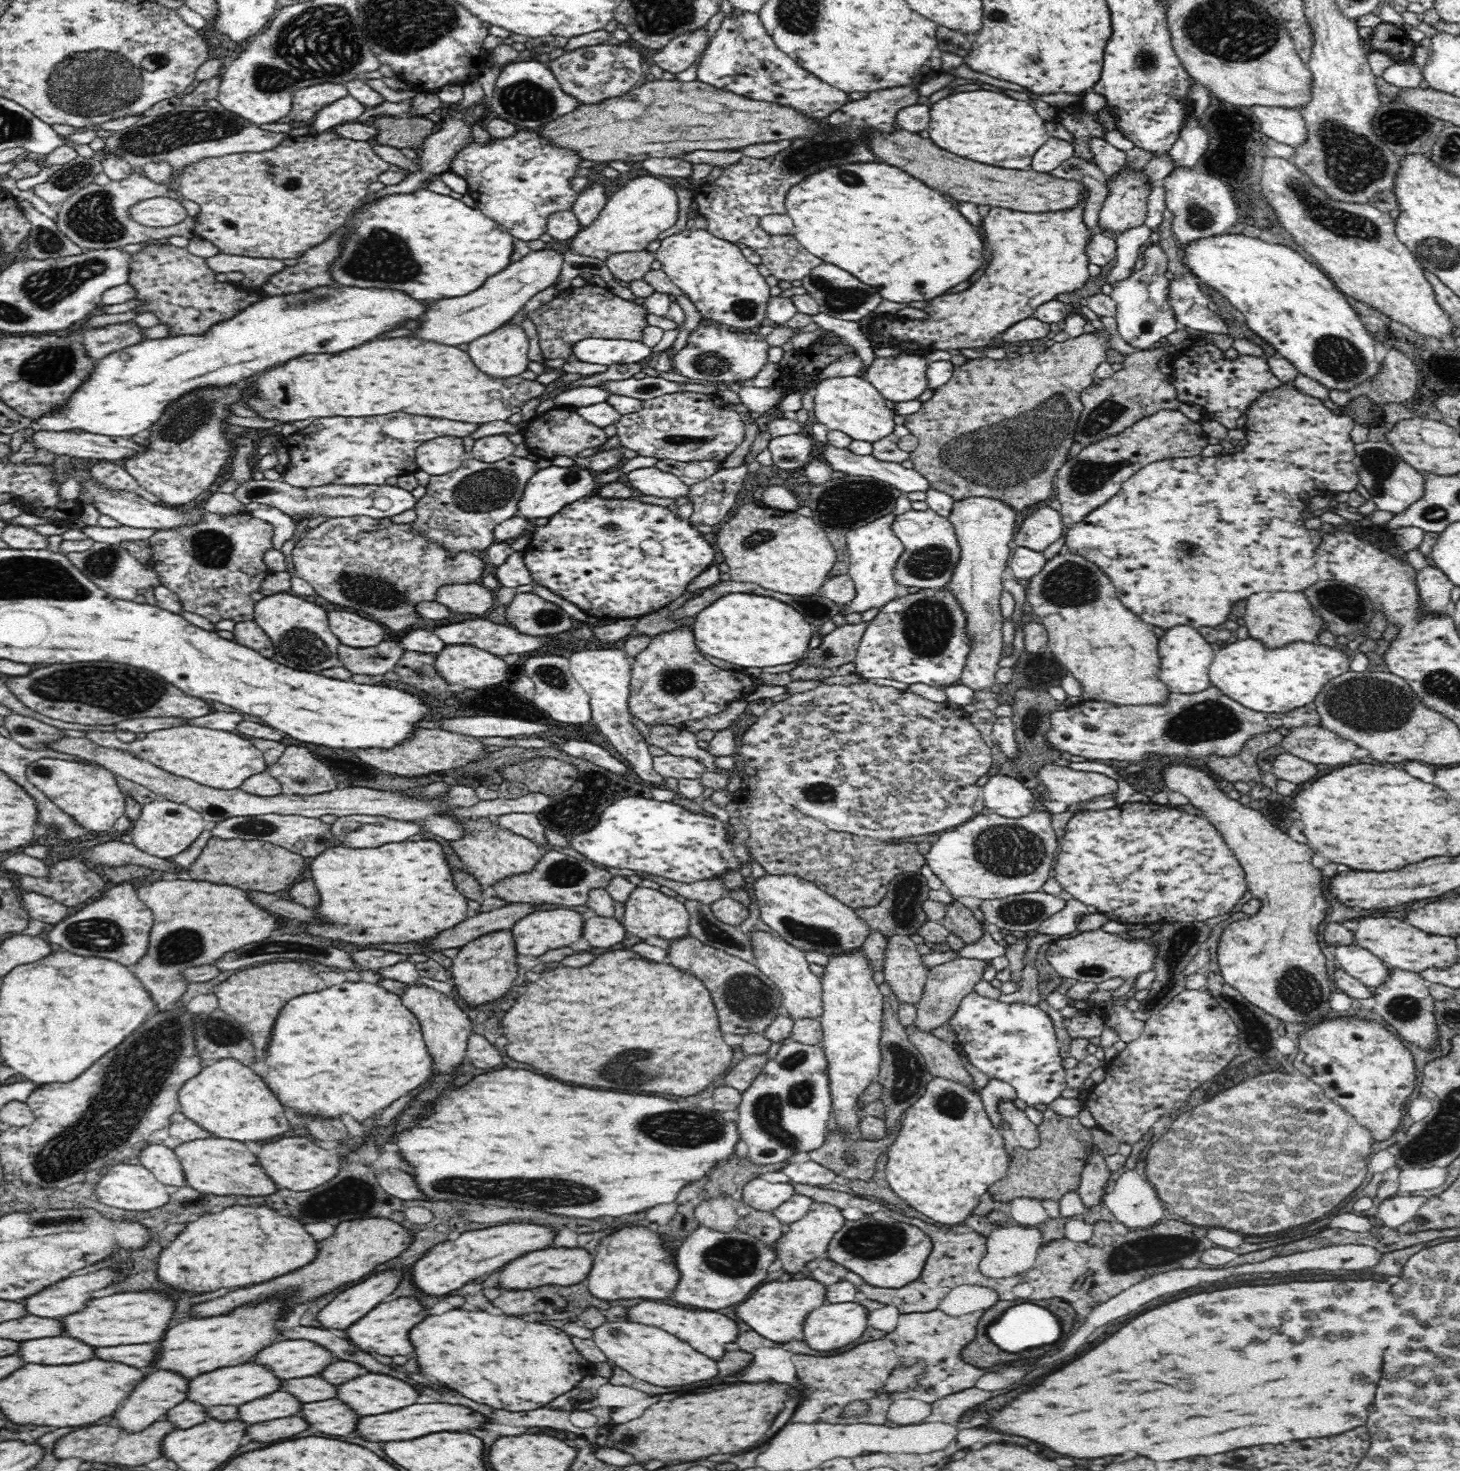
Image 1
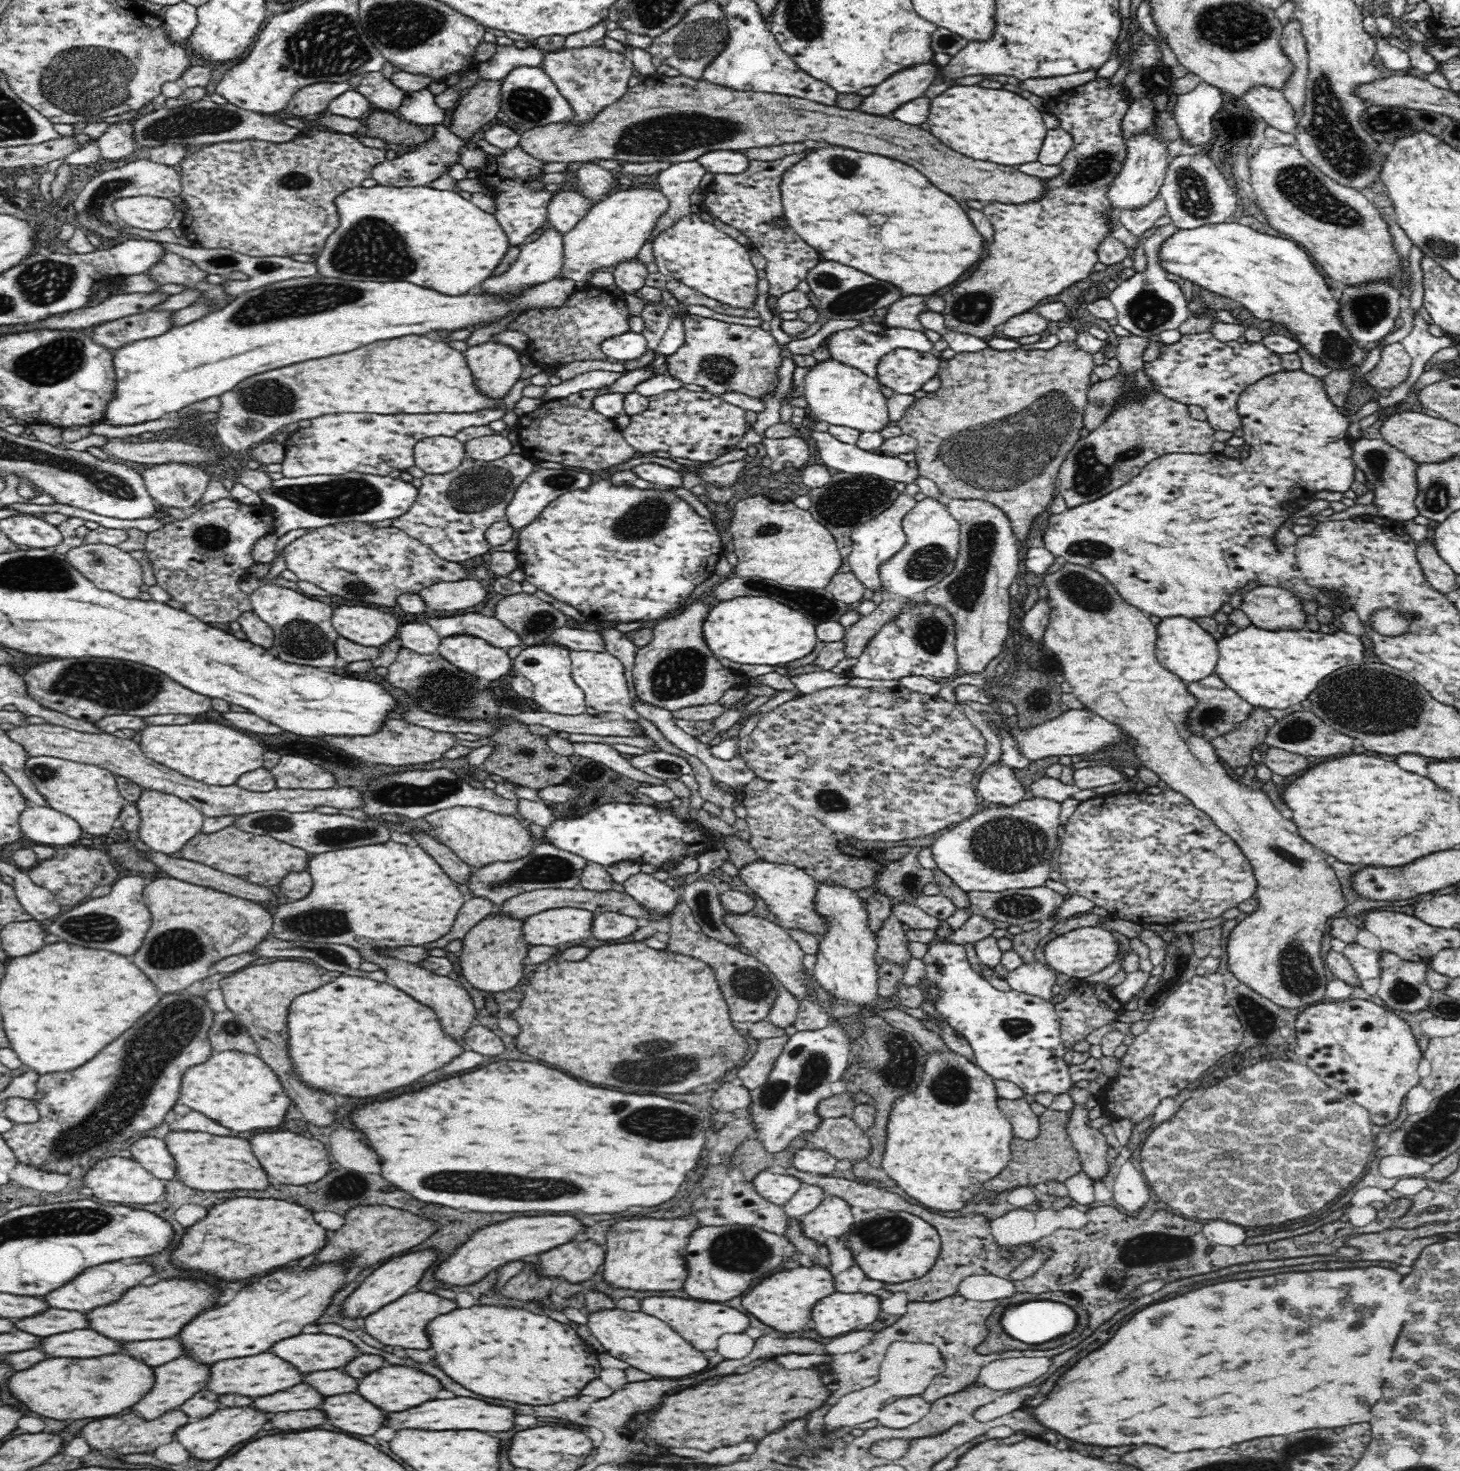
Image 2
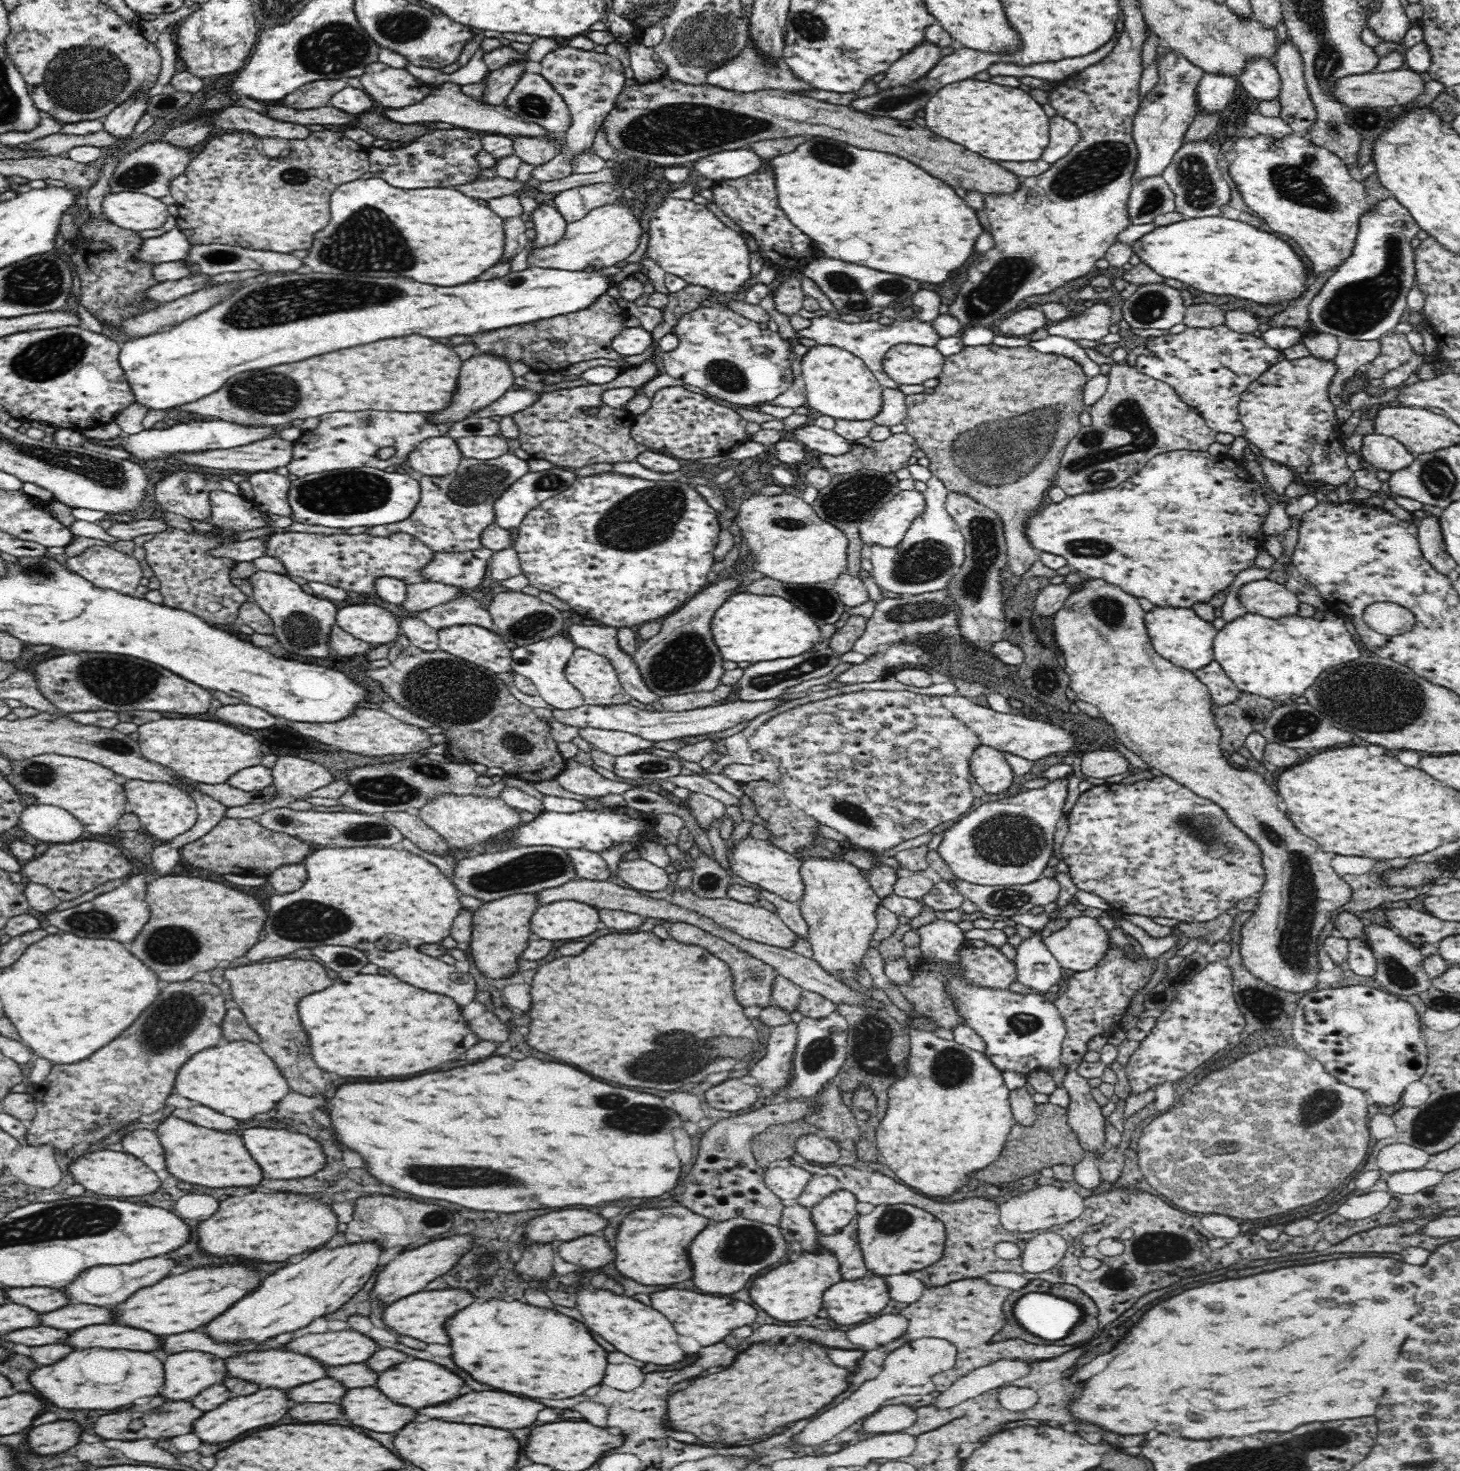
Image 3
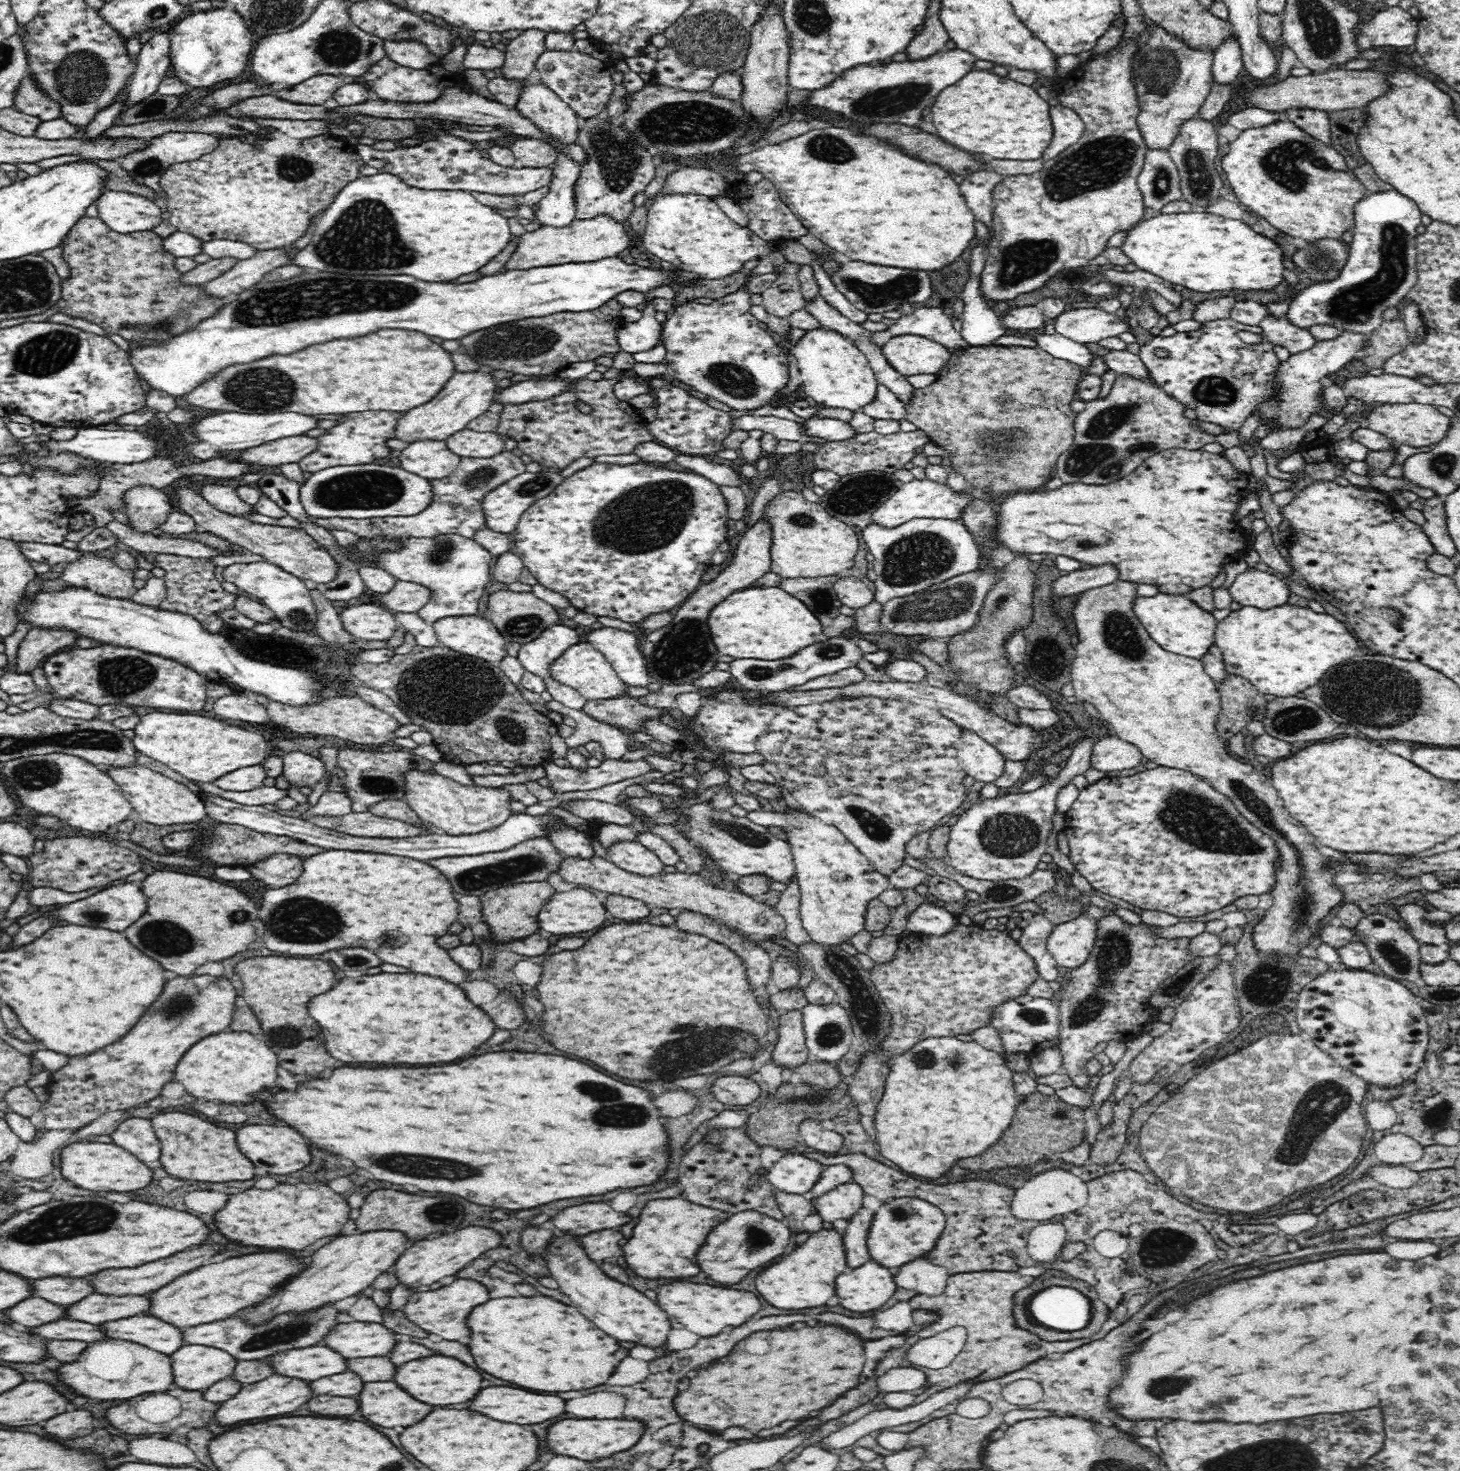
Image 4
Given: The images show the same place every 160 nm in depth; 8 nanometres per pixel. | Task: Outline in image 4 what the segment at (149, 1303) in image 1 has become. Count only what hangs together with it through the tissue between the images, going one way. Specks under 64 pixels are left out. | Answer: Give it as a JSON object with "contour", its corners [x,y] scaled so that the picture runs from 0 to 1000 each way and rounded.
{"contour":[[[195,851],[170,852],[166,855],[142,859],[127,865],[112,876],[101,880],[101,893],[110,893],[110,896],[115,896],[115,899],[121,899],[121,901],[129,902],[155,897],[166,889],[181,885],[184,881],[188,880],[190,874],[193,874],[197,869],[203,867],[207,862],[208,858],[205,858],[205,855]]]}

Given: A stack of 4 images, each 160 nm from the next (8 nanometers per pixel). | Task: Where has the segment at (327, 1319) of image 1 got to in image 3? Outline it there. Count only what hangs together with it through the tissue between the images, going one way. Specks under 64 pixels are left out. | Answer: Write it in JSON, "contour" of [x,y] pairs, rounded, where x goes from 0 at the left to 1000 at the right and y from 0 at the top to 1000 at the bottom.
{"contour":[[[315,839],[315,840],[308,840],[304,843],[297,843],[295,846],[286,845],[283,848],[276,850],[271,856],[265,859],[262,864],[258,865],[255,876],[254,877],[254,884],[258,883],[266,887],[268,885],[281,881],[282,880],[290,878],[290,875],[300,867],[305,866],[314,856],[322,850],[323,847],[323,840]]]}

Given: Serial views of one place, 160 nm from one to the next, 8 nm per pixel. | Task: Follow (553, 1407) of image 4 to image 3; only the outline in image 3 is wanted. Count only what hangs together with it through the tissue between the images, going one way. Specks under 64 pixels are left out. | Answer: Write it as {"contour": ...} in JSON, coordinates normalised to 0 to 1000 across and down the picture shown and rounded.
{"contour":[[[322,946],[322,948],[312,950],[312,953],[304,953],[301,956],[289,957],[288,963],[290,963],[290,964],[310,964],[310,967],[326,967],[329,969],[348,969],[348,972],[352,972],[352,971],[363,969],[371,957],[373,956],[368,953],[359,952],[359,950],[351,949],[348,946]]]}

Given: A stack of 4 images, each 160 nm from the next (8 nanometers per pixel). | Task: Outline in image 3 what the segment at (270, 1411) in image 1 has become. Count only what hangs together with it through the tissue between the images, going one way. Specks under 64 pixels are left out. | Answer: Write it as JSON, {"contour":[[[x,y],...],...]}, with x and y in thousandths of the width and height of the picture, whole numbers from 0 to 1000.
{"contour":[[[225,935],[210,940],[199,945],[199,950],[203,952],[203,954],[205,953],[232,953],[238,945],[234,939]]]}

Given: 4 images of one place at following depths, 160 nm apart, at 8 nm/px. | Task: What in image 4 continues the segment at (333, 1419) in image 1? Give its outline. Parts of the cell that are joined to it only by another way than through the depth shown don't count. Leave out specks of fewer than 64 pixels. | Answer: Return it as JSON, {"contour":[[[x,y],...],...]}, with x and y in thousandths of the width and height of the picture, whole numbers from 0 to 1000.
{"contour":[[[269,938],[249,940],[244,949],[248,963],[262,971],[282,969],[289,967],[292,961],[296,960],[296,956],[286,953],[274,944],[276,943]]]}

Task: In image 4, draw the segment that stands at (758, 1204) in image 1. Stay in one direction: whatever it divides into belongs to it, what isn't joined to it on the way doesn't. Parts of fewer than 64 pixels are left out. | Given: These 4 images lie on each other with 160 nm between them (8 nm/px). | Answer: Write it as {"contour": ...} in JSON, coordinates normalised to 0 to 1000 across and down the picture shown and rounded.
{"contour":[[[540,783],[525,796],[525,801],[531,809],[542,812],[551,812],[563,799],[564,793],[558,789]]]}

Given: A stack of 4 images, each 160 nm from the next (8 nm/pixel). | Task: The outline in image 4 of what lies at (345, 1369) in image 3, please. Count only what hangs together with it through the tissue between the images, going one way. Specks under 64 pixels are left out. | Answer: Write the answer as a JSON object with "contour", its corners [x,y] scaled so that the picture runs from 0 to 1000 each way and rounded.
{"contour":[[[255,921],[238,925],[238,931],[243,933],[250,940],[264,939],[269,938],[272,929],[267,921]]]}

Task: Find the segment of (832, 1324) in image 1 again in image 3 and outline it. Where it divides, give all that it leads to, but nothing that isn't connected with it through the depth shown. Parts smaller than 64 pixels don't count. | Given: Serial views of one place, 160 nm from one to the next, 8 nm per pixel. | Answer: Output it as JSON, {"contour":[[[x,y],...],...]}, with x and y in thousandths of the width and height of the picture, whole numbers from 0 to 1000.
{"contour":[[[606,868],[575,870],[564,878],[564,889],[567,896],[574,901],[588,900],[596,897],[610,885]]]}

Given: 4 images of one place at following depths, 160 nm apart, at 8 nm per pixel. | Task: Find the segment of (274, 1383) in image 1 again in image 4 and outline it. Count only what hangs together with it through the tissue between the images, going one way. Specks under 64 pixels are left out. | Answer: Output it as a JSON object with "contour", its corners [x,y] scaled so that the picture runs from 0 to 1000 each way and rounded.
{"contour":[[[219,914],[188,920],[182,924],[189,934],[210,937],[210,939],[237,933],[238,929],[238,923]]]}

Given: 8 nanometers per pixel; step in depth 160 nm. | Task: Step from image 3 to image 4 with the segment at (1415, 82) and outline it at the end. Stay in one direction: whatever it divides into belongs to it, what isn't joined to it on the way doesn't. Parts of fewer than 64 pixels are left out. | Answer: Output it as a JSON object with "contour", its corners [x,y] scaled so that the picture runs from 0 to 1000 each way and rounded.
{"contour":[[[913,47],[905,50],[897,50],[887,53],[883,52],[873,58],[863,58],[855,65],[855,73],[864,73],[875,77],[879,77],[885,73],[893,73],[894,75],[905,75],[908,76],[924,75],[927,73],[936,73],[951,61],[949,53],[946,52],[945,49],[938,48],[918,48]]]}

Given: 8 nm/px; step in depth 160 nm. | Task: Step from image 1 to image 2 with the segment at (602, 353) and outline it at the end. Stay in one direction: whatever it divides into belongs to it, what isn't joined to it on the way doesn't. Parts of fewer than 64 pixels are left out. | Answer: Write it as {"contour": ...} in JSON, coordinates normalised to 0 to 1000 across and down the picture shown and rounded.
{"contour":[[[432,224],[413,231],[412,235],[415,244],[425,246],[439,244],[444,239],[442,228]]]}

